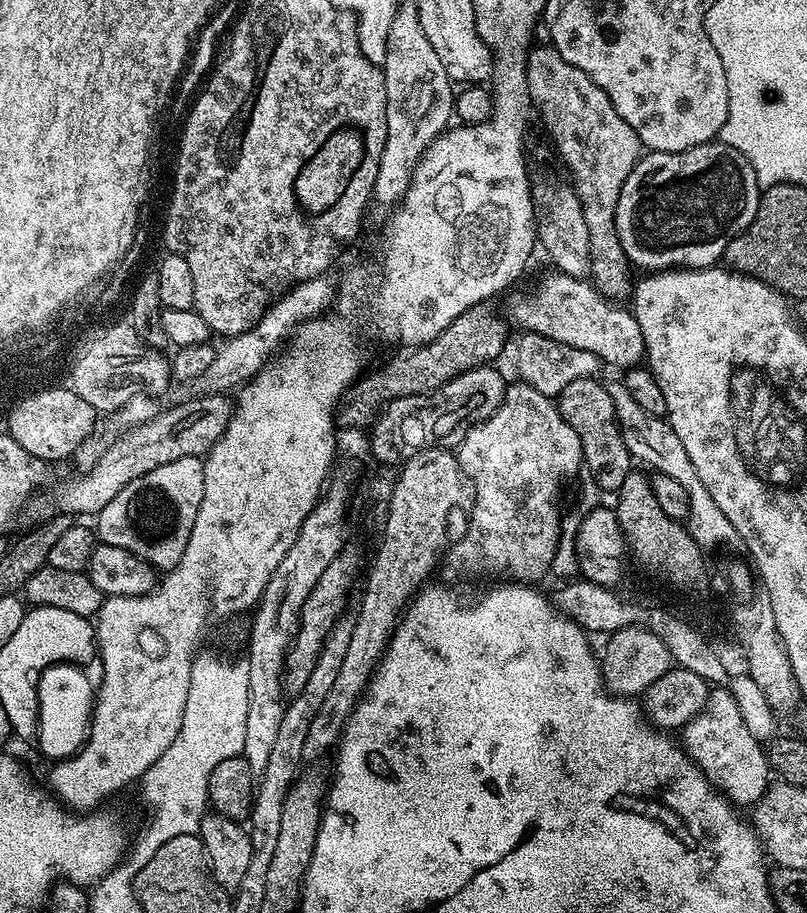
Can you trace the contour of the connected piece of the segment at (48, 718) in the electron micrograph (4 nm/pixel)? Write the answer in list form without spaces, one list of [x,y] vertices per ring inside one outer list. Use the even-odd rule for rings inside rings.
[[[52,664],[40,673],[40,682],[36,686],[36,702],[38,715],[36,718],[36,740],[40,744],[40,752],[49,756],[49,761],[59,762],[75,756],[88,739],[88,729],[92,723],[94,707],[94,680],[84,673],[85,669],[79,664]]]

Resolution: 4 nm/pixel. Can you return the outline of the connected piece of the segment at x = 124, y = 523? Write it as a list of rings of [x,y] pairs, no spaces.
[[[199,456],[177,458],[175,462],[166,462],[166,466],[158,466],[158,470],[150,470],[150,474],[142,474],[142,478],[134,478],[134,482],[118,490],[118,495],[95,517],[94,532],[99,543],[118,546],[118,550],[126,550],[142,558],[154,570],[176,568],[186,550],[186,542],[190,542],[190,530],[194,530],[198,506],[202,506],[203,481],[204,461]]]

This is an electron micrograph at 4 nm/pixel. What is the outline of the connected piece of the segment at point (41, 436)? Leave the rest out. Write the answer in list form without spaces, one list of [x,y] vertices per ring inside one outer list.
[[[44,386],[41,392],[32,392],[29,396],[24,396],[12,408],[12,413],[8,416],[6,431],[9,436],[18,442],[18,446],[25,448],[30,455],[37,460],[53,462],[52,460],[64,460],[88,435],[92,432],[92,427],[96,424],[98,413],[90,406],[90,402],[82,402],[78,394],[68,386]]]

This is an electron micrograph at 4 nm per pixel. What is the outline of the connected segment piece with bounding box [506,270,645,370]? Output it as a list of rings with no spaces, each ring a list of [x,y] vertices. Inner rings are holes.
[[[557,270],[550,272],[549,276],[542,277],[529,292],[513,291],[511,293],[513,296],[508,300],[507,323],[513,329],[520,328],[521,333],[542,334],[554,342],[562,342],[566,346],[586,350],[590,354],[597,356],[601,365],[608,367],[609,364],[612,368],[620,368],[619,370],[637,367],[645,359],[644,339],[642,338],[642,330],[631,311],[619,303],[607,300],[596,288],[592,287],[587,279],[570,277]]]

